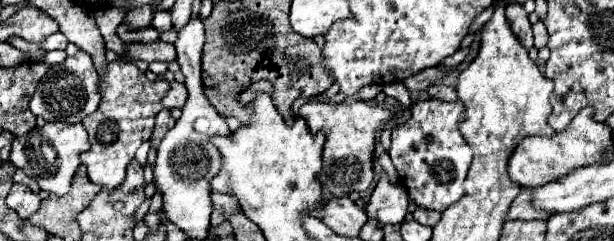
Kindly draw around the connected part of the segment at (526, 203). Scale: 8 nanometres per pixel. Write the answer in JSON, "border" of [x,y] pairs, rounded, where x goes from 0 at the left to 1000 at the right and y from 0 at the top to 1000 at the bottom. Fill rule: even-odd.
{"border":[[[850,784],[850,801],[837,826],[827,909],[896,909],[896,892],[886,892],[886,876],[873,876],[866,859],[866,784]]]}

